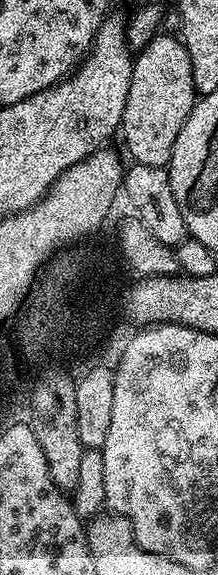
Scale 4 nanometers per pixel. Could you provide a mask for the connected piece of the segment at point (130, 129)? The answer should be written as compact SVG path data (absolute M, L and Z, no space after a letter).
M159 34L152 38L152 42L148 42L148 46L144 46L142 52L133 57L133 62L132 82L128 86L128 102L124 106L120 136L126 139L126 148L131 156L129 159L133 163L166 168L172 158L172 146L176 146L176 138L184 122L188 122L188 114L196 103L192 58L177 35Z

